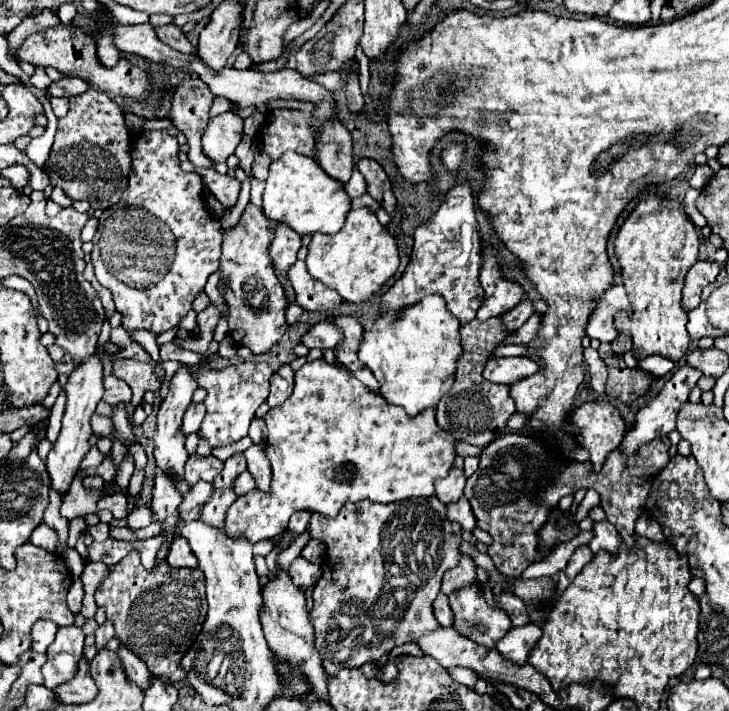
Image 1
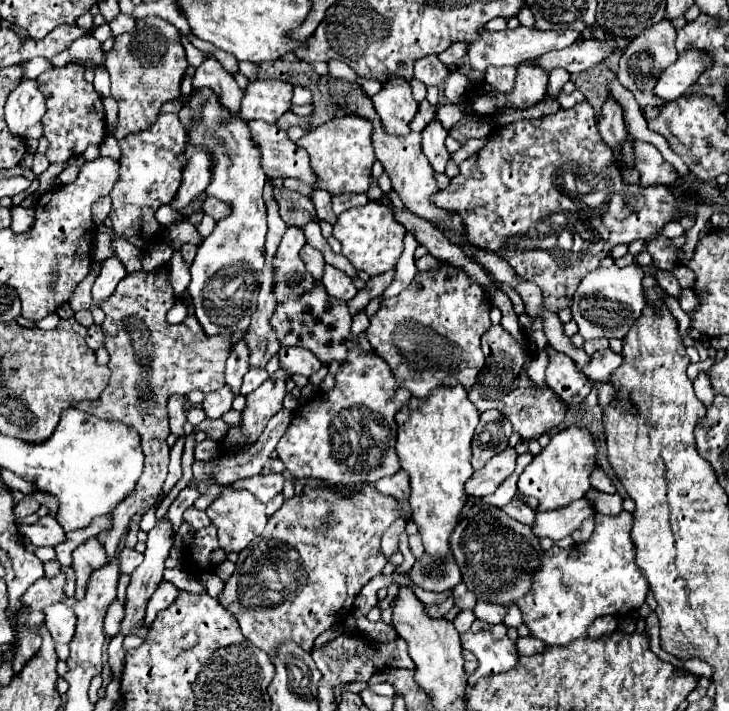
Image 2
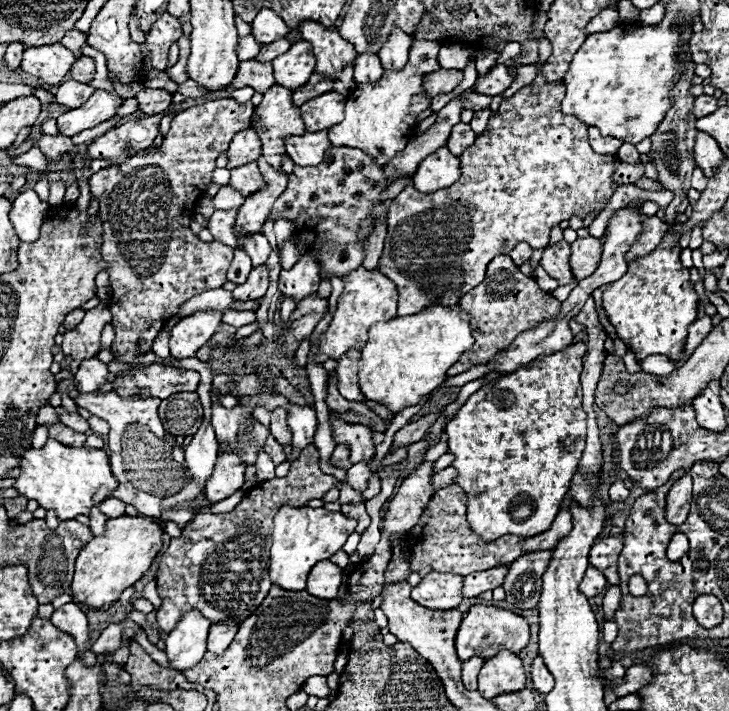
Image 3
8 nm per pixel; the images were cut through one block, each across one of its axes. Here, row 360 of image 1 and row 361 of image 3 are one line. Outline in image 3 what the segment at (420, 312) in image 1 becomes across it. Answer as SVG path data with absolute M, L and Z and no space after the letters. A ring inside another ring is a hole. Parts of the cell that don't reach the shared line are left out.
M434 304L406 318L378 322L370 328L370 340L362 348L360 390L366 398L388 406L390 412L400 412L438 388L448 378L446 370L456 364L462 352L472 344L474 338L460 304Z

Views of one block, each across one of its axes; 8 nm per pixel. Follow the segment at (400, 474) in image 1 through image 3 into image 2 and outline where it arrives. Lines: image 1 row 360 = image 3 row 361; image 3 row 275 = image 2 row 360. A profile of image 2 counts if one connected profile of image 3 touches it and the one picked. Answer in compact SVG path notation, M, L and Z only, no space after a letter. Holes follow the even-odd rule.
M358 342L354 344L356 348L350 350L346 364L342 364L336 374L336 386L328 394L310 400L300 410L296 410L286 434L276 446L278 458L296 478L324 478L332 484L376 482L384 476L392 476L400 468L394 450L394 438L398 430L394 418L398 410L412 398L412 394L396 384L388 364L380 356L366 354L358 348Z

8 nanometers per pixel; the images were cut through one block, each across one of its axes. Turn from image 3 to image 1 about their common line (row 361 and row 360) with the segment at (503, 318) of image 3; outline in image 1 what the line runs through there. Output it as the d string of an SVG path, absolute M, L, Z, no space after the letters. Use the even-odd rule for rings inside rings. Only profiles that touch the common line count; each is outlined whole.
M494 316L484 322L474 320L474 322L462 324L460 328L462 358L456 368L456 380L450 394L446 394L446 398L442 398L442 402L438 402L438 408L436 408L438 424L446 432L450 432L458 442L468 442L468 444L486 448L496 436L500 436L506 430L508 418L516 412L516 404L510 396L510 386L486 382L482 376L482 370L486 362L492 358L492 352L496 352L496 348L510 334L512 332L504 326L502 316Z

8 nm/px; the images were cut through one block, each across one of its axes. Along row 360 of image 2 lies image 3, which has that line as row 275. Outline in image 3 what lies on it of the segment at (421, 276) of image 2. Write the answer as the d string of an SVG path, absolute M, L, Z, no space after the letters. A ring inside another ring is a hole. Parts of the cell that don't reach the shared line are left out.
M544 60L538 62L538 74L534 78L532 84L524 86L522 90L518 90L512 98L504 98L498 112L490 116L490 122L488 122L488 128L486 132L478 134L476 136L476 142L466 148L460 156L460 168L462 168L462 174L458 178L458 182L454 182L454 186L450 188L444 188L444 190L438 190L438 192L430 192L430 194L422 194L418 192L412 184L408 184L390 204L388 208L388 236L386 236L386 244L384 244L384 254L378 262L378 268L382 270L382 274L386 274L398 288L400 296L398 296L398 314L396 316L410 316L410 314L416 314L420 312L422 308L430 306L432 302L442 302L446 306L454 306L458 304L458 300L462 298L462 294L466 294L468 290L472 290L474 286L478 286L486 274L486 266L488 262L498 256L498 254L510 254L510 250L518 244L518 242L528 242L534 250L538 248L544 248L548 246L548 240L550 240L550 230L560 224L562 220L570 220L572 216L580 216L580 218L586 218L586 216L598 216L606 206L608 206L608 200L612 198L614 190L622 184L614 182L614 170L616 170L616 156L614 154L596 154L590 144L588 144L588 126L584 122L578 122L578 118L570 118L566 114L562 114L560 110L560 104L564 100L564 94L566 94L566 86L562 80L558 82L546 82L544 76L542 76L542 66L544 66Z

